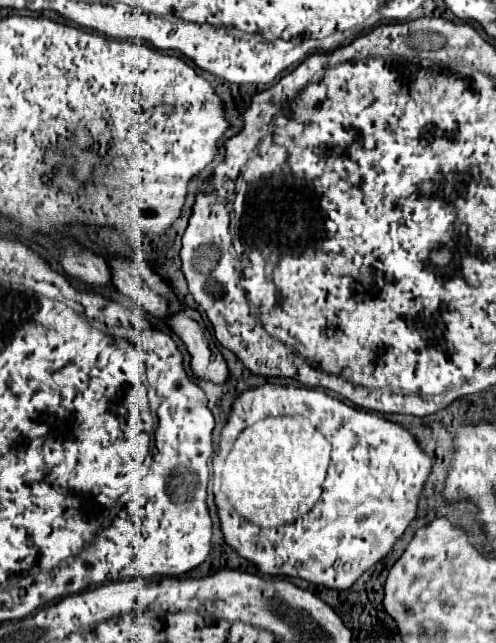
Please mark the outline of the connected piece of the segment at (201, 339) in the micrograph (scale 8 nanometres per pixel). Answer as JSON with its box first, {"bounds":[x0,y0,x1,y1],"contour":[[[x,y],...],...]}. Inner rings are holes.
{"bounds":[167,309,229,385],"contour":[[[183,309],[173,315],[167,323],[173,333],[185,343],[191,355],[191,371],[197,379],[223,385],[229,379],[229,369],[223,355],[213,347],[211,333],[205,323],[201,323],[201,315],[193,309]]]}

